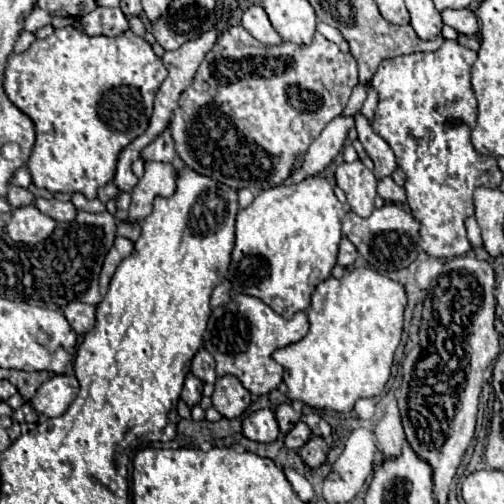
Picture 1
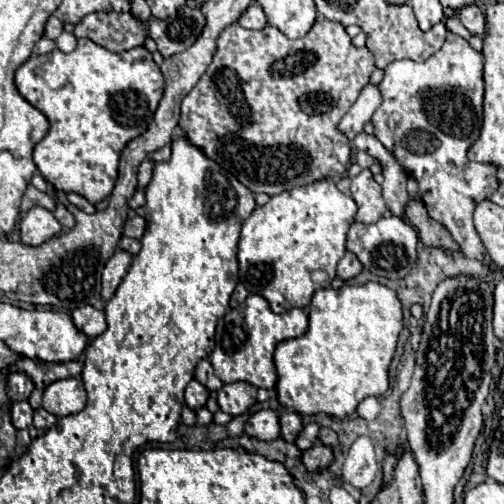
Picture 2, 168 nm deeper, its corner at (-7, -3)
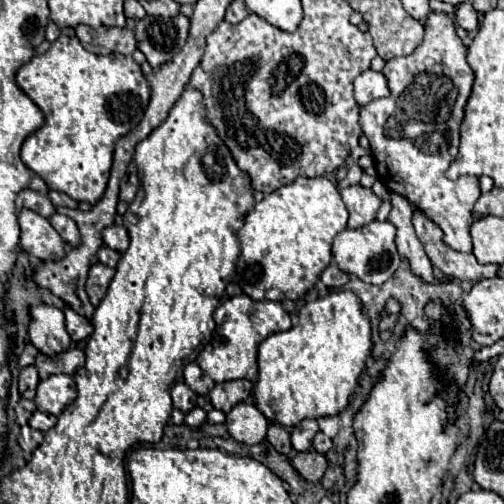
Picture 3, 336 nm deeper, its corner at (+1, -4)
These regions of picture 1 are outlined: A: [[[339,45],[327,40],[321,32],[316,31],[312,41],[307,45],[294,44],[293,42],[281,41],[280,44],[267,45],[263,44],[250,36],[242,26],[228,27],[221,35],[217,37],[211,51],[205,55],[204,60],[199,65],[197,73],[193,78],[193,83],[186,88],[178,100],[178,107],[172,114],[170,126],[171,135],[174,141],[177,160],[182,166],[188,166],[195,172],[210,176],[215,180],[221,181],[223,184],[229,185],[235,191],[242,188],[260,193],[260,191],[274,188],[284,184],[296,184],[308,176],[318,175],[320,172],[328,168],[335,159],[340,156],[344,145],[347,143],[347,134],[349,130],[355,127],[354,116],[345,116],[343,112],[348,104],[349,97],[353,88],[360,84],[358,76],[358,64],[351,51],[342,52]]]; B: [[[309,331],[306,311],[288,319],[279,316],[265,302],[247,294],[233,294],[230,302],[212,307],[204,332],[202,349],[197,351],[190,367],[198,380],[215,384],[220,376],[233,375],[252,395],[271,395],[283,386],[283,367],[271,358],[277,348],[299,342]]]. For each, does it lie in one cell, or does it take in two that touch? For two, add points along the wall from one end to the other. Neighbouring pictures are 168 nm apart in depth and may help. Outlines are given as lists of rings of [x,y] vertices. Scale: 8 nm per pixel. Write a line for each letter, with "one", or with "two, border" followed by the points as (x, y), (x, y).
A: two, border (342, 113), (337, 115), (318, 134), (306, 149), (301, 164), (284, 182)
B: two, border (202, 349), (214, 360), (215, 375), (217, 377)

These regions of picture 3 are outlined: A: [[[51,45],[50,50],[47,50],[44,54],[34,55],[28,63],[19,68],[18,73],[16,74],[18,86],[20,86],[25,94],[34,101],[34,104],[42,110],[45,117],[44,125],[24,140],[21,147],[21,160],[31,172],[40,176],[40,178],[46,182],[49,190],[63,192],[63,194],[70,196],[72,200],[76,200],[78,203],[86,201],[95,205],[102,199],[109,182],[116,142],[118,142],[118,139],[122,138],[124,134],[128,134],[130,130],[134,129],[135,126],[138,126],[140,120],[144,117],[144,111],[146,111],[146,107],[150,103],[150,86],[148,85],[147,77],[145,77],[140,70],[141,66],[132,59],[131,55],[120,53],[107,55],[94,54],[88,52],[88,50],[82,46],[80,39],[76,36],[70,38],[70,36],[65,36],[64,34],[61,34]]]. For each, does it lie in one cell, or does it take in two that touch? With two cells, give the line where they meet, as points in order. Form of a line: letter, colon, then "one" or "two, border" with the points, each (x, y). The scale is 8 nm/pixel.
A: one

